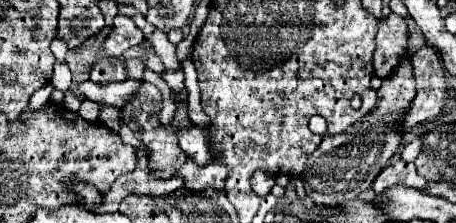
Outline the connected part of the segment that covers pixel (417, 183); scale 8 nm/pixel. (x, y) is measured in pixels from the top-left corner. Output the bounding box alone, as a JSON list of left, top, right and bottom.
[371,159,429,193]

